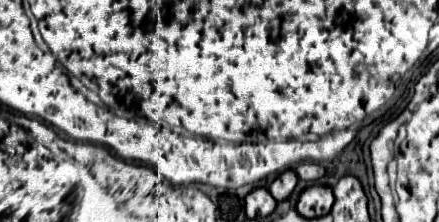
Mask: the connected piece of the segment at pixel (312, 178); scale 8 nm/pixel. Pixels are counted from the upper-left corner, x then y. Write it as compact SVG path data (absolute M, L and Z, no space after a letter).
M306 162L306 164L300 164L296 168L296 174L300 180L308 180L308 182L316 182L324 176L324 168L320 164L314 164L314 162Z

